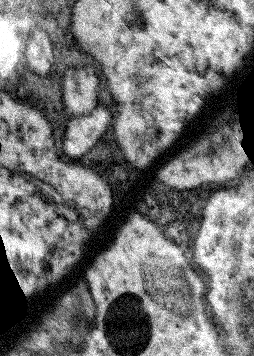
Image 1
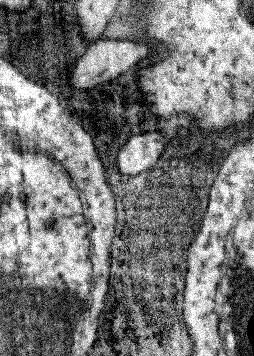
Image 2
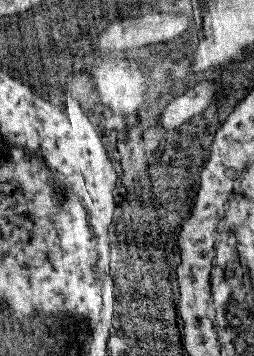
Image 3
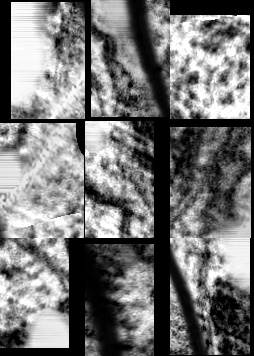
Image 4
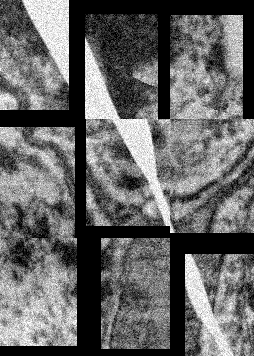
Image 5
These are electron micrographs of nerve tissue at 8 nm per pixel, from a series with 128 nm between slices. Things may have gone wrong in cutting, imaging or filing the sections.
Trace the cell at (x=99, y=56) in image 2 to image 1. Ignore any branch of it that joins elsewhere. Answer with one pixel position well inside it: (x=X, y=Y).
(x=82, y=133)

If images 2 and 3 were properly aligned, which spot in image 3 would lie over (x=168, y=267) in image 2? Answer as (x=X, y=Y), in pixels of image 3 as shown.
(x=165, y=250)

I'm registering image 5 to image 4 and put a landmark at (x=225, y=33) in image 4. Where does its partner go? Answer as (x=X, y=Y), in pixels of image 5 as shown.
(x=27, y=257)

